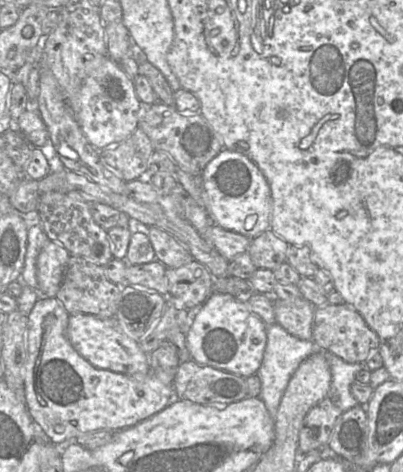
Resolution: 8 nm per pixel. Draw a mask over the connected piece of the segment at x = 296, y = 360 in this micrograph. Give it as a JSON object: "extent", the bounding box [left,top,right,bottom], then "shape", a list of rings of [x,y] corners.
{"extent":[256,324,322,419],"shape":[[[279,324],[267,326],[267,342],[262,364],[256,375],[261,381],[260,398],[269,414],[275,419],[282,397],[293,374],[302,362],[314,353],[322,351],[313,340],[299,339],[287,332]]]}

